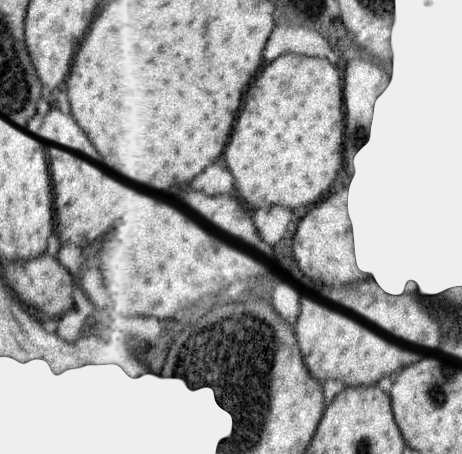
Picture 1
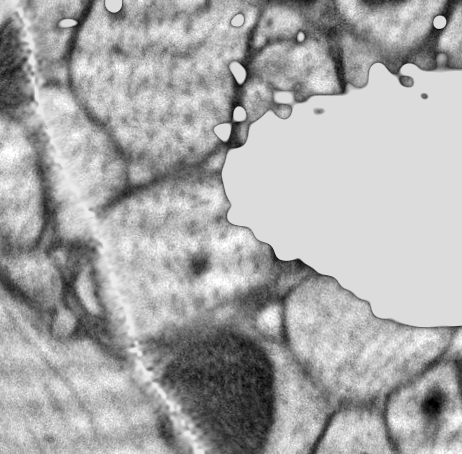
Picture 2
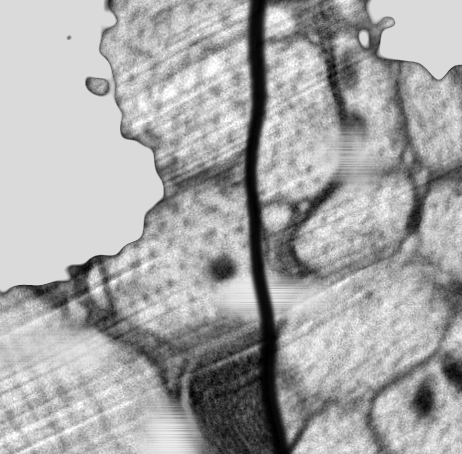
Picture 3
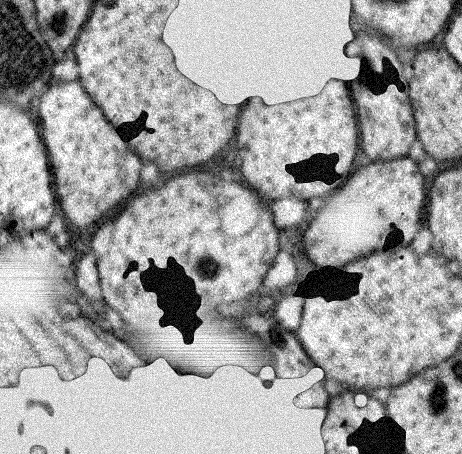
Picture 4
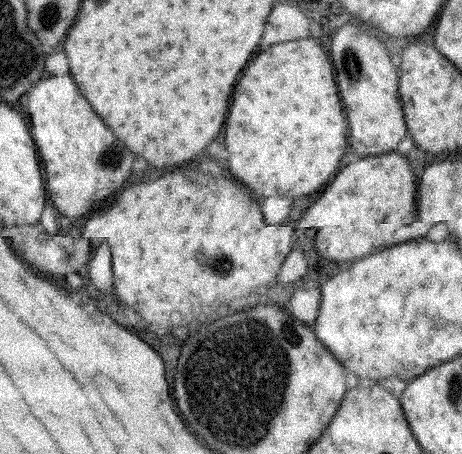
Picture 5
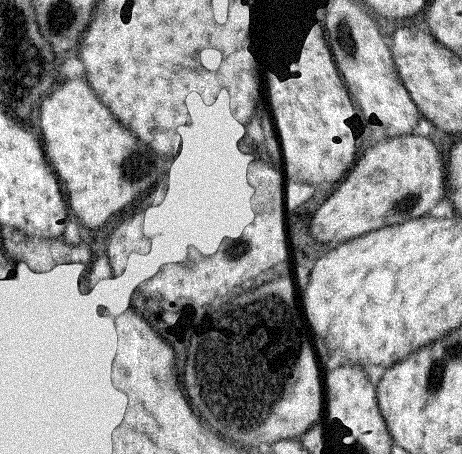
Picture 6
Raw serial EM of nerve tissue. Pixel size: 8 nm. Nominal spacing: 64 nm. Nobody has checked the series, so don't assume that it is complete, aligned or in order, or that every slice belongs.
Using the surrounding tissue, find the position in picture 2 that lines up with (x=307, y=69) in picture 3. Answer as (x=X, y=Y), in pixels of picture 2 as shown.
(x=315, y=65)

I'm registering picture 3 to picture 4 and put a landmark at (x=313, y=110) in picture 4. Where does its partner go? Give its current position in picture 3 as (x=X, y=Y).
(x=297, y=106)

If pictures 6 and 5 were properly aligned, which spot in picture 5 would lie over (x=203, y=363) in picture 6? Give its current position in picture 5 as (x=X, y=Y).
(x=194, y=373)

